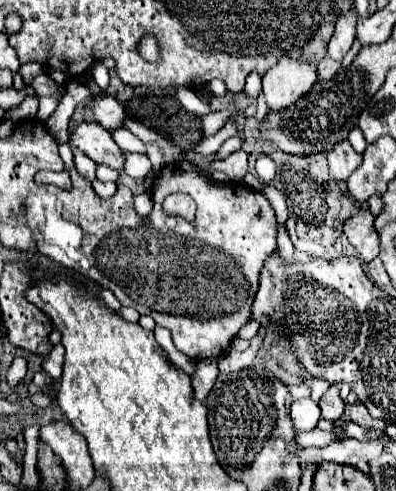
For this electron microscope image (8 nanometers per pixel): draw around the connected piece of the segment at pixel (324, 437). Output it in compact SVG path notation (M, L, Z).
M322 429L298 433L296 439L298 439L300 447L326 447L326 445L330 445L334 441L342 441L342 437L336 435L334 431L322 431Z

